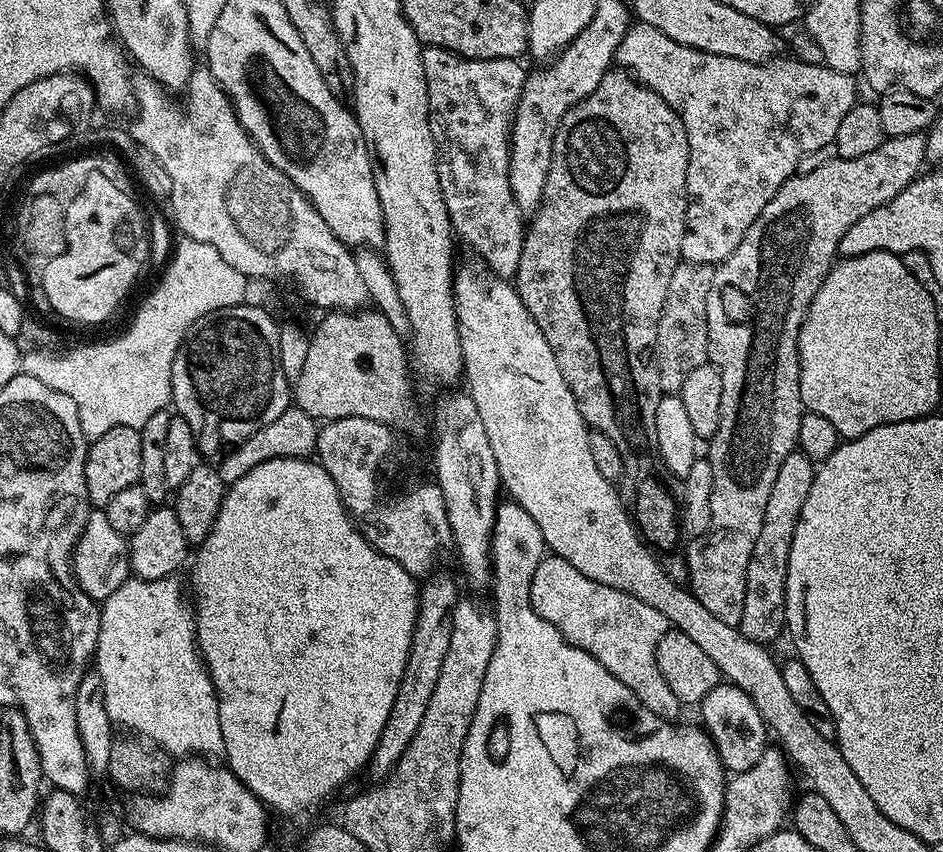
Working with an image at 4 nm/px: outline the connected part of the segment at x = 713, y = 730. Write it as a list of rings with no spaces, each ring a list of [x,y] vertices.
[[[721,682],[706,694],[706,698],[700,701],[698,711],[704,721],[703,727],[712,738],[716,746],[716,753],[729,773],[735,774],[750,770],[762,758],[765,748],[770,744],[770,729],[764,723],[764,716],[758,710],[758,706],[737,684]]]

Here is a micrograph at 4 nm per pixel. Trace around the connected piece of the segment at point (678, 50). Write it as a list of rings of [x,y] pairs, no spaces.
[[[639,22],[633,23],[626,38],[622,38],[622,42],[618,46],[615,63],[621,69],[630,70],[631,75],[635,76],[641,84],[656,91],[678,114],[678,118],[686,130],[686,138],[688,139],[688,225],[684,227],[680,255],[687,263],[719,266],[728,259],[730,254],[734,254],[734,250],[738,246],[738,242],[742,242],[746,230],[750,230],[750,226],[756,221],[758,214],[762,214],[762,210],[766,210],[766,202],[770,202],[770,198],[774,198],[774,194],[778,194],[780,187],[791,176],[797,175],[802,158],[829,147],[836,139],[838,126],[842,126],[842,118],[846,118],[846,114],[850,114],[850,110],[858,103],[858,96],[856,96],[857,77],[855,75],[839,72],[829,68],[825,63],[808,64],[805,60],[784,59],[777,58],[766,64],[755,64],[754,62],[744,62],[742,58],[726,58],[706,50],[684,46],[682,42],[668,38],[662,30],[656,30],[654,26]]]

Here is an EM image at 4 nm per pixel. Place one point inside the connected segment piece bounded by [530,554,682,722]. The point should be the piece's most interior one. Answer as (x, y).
(620, 631)

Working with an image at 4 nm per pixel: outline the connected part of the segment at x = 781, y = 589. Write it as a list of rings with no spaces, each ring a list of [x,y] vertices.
[[[797,450],[789,454],[786,462],[782,462],[782,466],[778,466],[778,478],[774,478],[774,487],[770,489],[770,502],[766,502],[766,518],[762,518],[762,534],[758,534],[758,542],[754,542],[754,554],[750,554],[750,566],[746,566],[746,602],[742,608],[742,618],[738,625],[740,633],[746,638],[757,640],[759,644],[765,646],[771,645],[771,640],[776,640],[780,636],[780,631],[785,631],[786,621],[784,615],[786,614],[786,574],[790,566],[790,542],[794,542],[794,530],[798,526],[798,518],[802,514],[802,505],[806,503],[806,494],[810,494],[810,486],[816,477],[816,468],[814,461],[806,458],[804,453]]]

